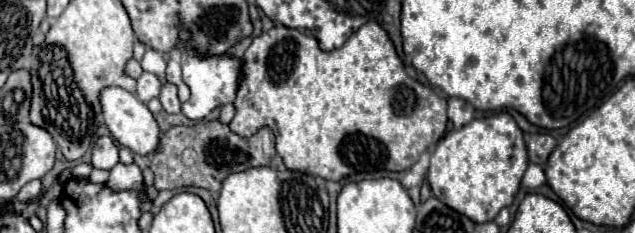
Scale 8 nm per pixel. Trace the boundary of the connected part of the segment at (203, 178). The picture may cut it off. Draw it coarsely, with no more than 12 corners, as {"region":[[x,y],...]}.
{"region":[[219,121],[171,127],[151,157],[155,187],[219,191],[265,167],[275,135]]}

